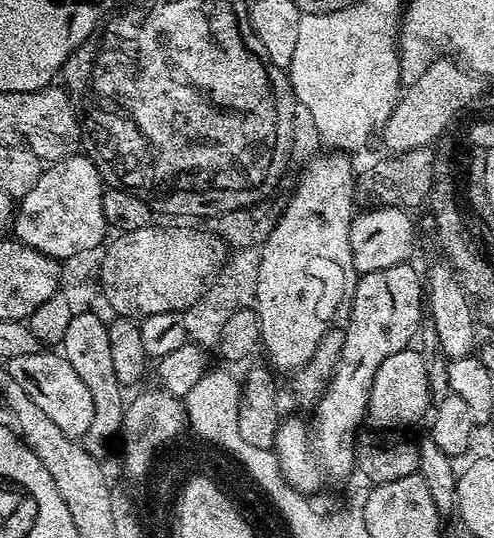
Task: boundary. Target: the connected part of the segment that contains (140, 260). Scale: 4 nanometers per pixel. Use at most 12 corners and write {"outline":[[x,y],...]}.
{"outline":[[152,224],[106,247],[118,317],[202,302],[215,235]]}

